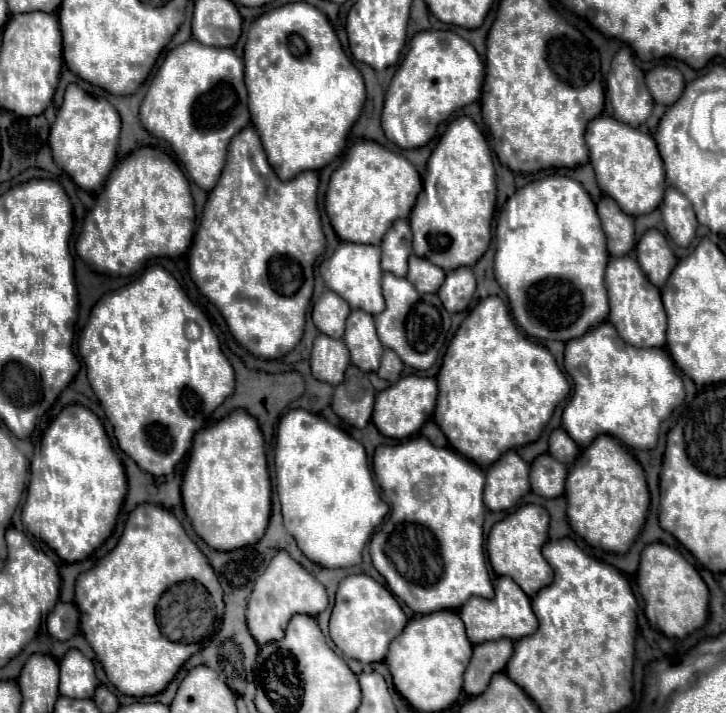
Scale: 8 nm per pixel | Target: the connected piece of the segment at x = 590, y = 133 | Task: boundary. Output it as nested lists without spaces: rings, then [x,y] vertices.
[[[597,116],[587,126],[585,142],[589,146],[599,188],[611,196],[621,210],[625,210],[625,214],[649,214],[661,204],[665,192],[665,168],[651,134],[645,134],[633,126],[625,126],[611,116]]]

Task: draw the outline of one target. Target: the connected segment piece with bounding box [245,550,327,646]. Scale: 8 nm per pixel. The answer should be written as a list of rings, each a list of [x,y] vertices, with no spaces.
[[[279,550],[273,556],[267,570],[257,578],[253,586],[245,614],[246,623],[257,644],[263,646],[267,642],[275,642],[285,636],[285,628],[293,614],[317,616],[325,608],[327,608],[325,586],[313,574],[309,574],[301,564],[297,564],[285,550]]]

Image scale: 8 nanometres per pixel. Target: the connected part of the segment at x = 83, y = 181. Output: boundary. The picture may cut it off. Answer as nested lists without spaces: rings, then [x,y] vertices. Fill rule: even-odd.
[[[69,84],[65,90],[63,104],[57,112],[57,120],[53,122],[49,132],[53,160],[73,178],[79,188],[87,192],[99,192],[105,184],[105,178],[115,166],[119,132],[121,118],[111,102],[107,102],[105,98],[93,98],[77,84]]]

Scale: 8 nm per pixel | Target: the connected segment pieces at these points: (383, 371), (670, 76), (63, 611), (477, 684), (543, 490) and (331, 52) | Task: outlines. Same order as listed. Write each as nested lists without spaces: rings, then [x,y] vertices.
[[[385,350],[383,354],[383,360],[381,360],[381,368],[379,368],[379,376],[383,380],[389,380],[389,382],[397,382],[397,378],[401,376],[401,370],[403,370],[403,362],[401,358],[397,358],[397,354],[393,354],[393,350]]]
[[[655,66],[647,72],[647,86],[657,104],[671,106],[685,88],[683,74],[671,66]]]
[[[59,602],[47,618],[47,632],[55,640],[69,640],[79,630],[79,610],[71,602]]]
[[[501,638],[497,642],[483,642],[473,648],[473,658],[465,670],[465,692],[471,696],[483,694],[493,674],[503,672],[513,654],[513,642]]]
[[[541,454],[531,464],[531,490],[543,498],[557,498],[565,490],[567,466],[549,454]]]
[[[293,2],[259,16],[248,32],[243,62],[251,124],[259,132],[267,160],[281,180],[291,180],[305,170],[321,170],[342,153],[365,102],[365,86],[361,72],[343,52],[333,26],[319,8],[307,2]]]

